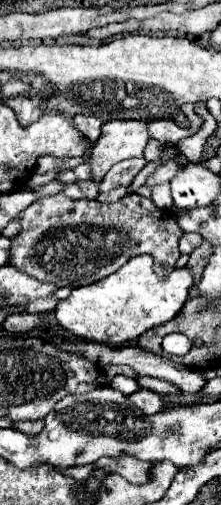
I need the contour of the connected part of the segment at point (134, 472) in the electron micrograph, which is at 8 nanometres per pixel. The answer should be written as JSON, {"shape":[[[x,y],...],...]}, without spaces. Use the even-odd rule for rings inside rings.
{"shape":[[[122,455],[122,459],[100,459],[96,465],[122,475],[130,483],[148,483],[148,471],[152,471],[152,461],[140,461],[130,455]]]}

